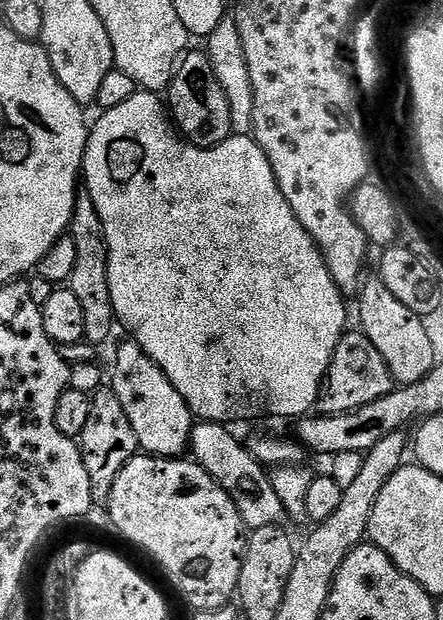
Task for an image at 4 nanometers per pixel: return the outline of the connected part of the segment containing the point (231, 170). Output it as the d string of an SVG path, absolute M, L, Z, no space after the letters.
M140 90L136 94L132 94L132 98L128 98L128 102L123 102L122 105L115 108L105 109L101 115L102 117L98 121L93 121L90 129L82 171L84 173L85 191L92 198L92 202L96 202L96 214L100 214L100 222L104 226L104 238L108 246L108 288L112 290L112 306L114 307L117 323L121 327L123 324L134 335L131 336L133 343L139 344L144 350L144 354L148 354L148 358L152 358L152 362L156 362L156 366L160 366L160 370L164 370L168 382L172 382L172 386L176 386L176 390L180 390L187 408L199 421L226 424L231 422L230 420L262 420L265 416L294 416L293 418L301 418L307 415L320 399L326 371L330 369L330 363L332 362L332 354L336 354L336 346L348 331L348 325L346 325L347 297L336 286L326 261L322 258L322 251L318 249L318 243L310 237L308 230L304 230L304 226L298 221L296 214L292 214L292 206L288 206L288 198L284 198L284 194L276 182L276 174L272 170L264 150L254 141L253 135L240 136L237 134L231 135L229 140L225 140L224 143L218 144L214 148L198 148L180 135L163 97L157 92Z

